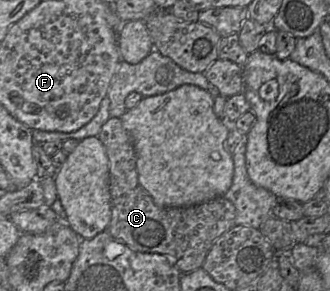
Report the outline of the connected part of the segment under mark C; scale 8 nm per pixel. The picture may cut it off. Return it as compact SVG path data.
M110 117L97 137L109 160L111 219L105 231L133 251L170 257L182 274L201 268L216 240L236 226L235 206L224 197L218 197L189 207L160 207L139 183L135 149L121 119Z

